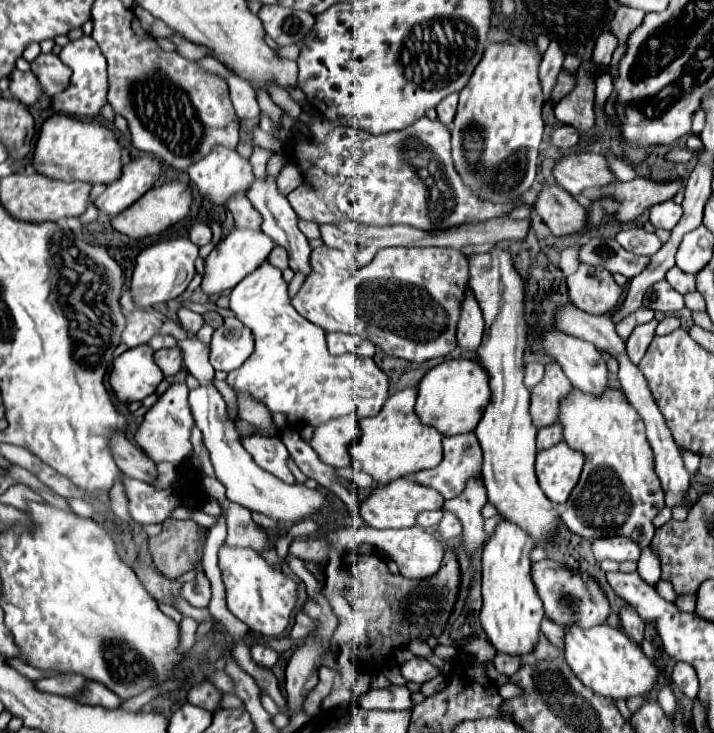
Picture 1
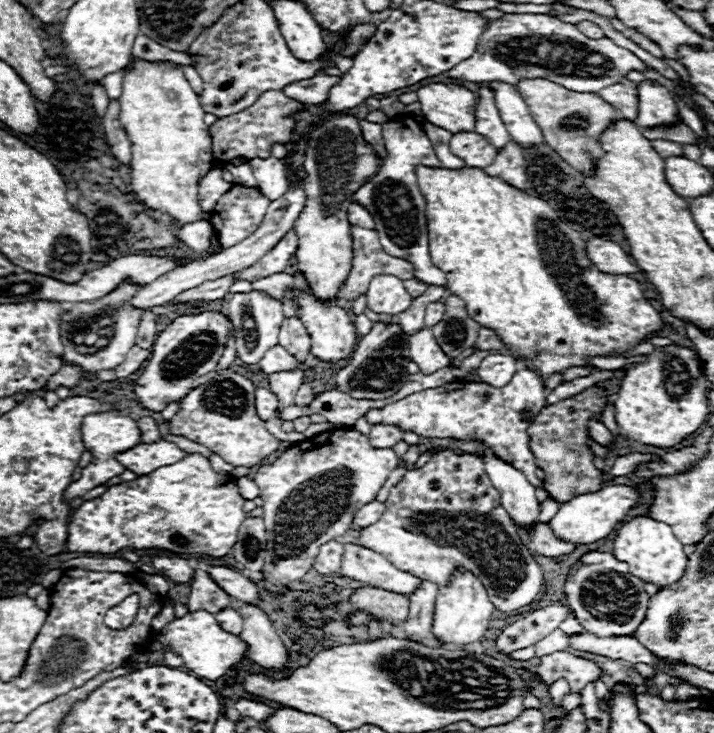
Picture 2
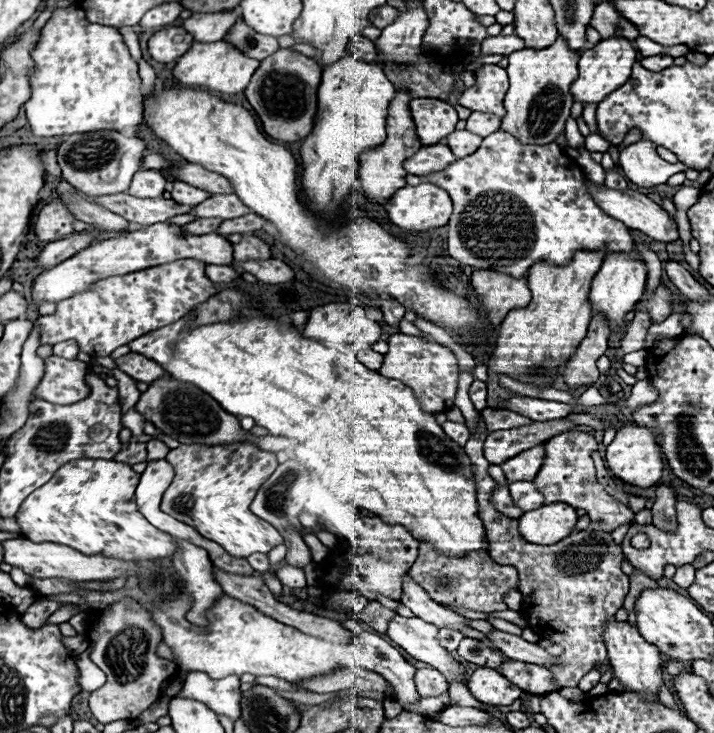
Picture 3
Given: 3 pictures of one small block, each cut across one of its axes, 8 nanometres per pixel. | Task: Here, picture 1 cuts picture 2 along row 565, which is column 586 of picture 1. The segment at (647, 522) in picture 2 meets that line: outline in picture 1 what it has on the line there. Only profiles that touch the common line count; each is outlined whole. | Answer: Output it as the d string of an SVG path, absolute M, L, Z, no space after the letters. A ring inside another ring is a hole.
M578 624L564 626L564 660L584 686L606 698L646 696L658 678L658 668L644 656L642 648L608 624L594 628L580 628Z

